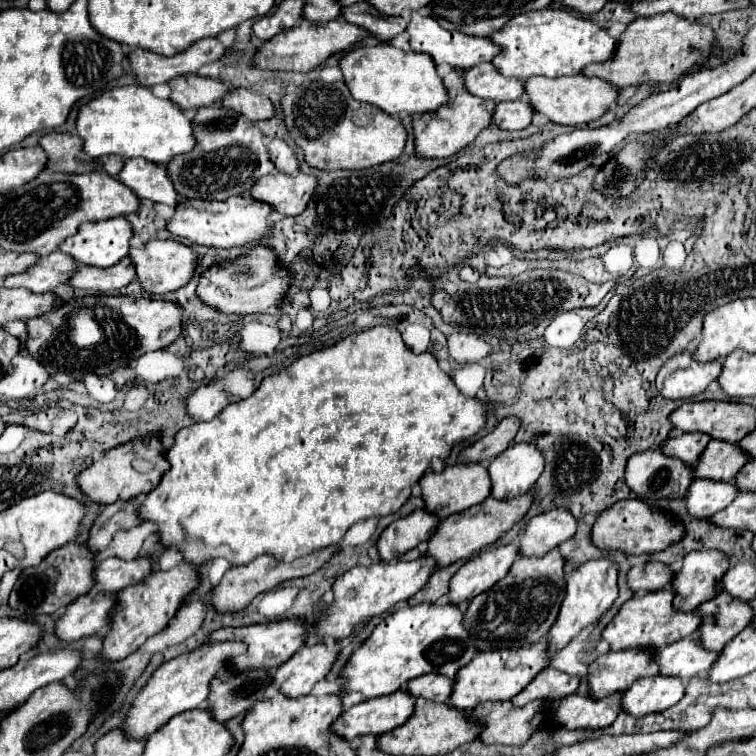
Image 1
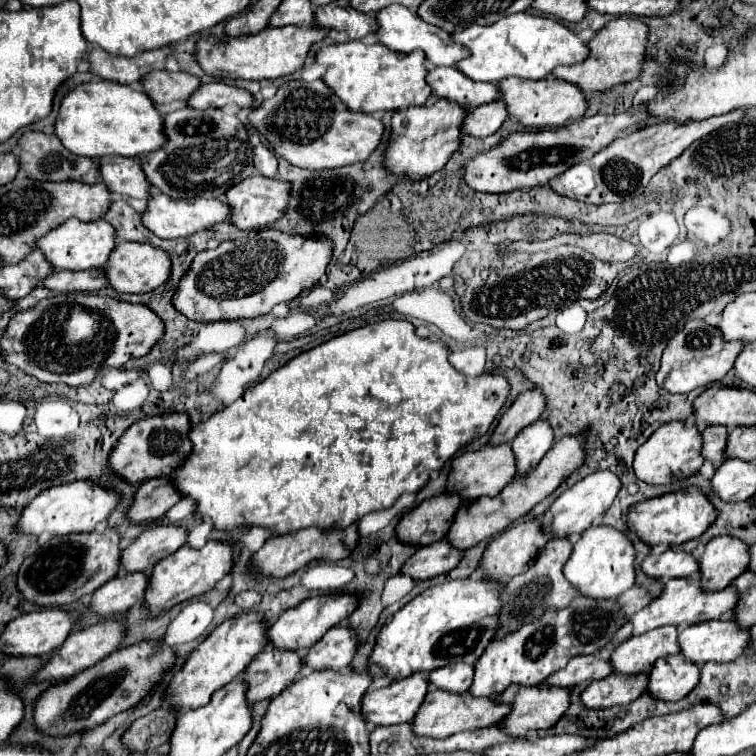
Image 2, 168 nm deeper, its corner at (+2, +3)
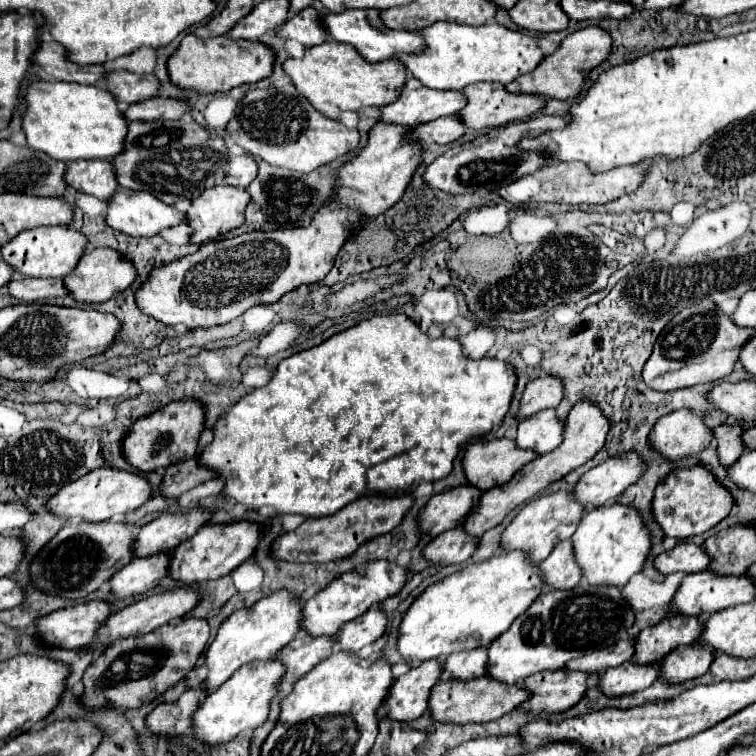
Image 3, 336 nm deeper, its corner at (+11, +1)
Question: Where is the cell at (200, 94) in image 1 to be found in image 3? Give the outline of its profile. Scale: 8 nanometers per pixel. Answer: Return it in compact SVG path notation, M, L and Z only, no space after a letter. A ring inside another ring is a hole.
M126 70L108 72L108 76L104 76L104 82L106 82L106 90L110 94L114 94L122 106L148 100L160 88L160 82L156 76L134 74L134 72L126 72Z

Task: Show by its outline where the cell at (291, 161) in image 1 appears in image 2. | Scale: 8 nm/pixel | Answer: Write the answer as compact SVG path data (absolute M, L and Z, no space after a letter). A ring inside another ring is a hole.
M257 144L255 146L255 158L253 158L253 162L255 162L255 168L259 170L259 174L269 176L269 178L277 176L277 166L279 166L277 156L265 144Z

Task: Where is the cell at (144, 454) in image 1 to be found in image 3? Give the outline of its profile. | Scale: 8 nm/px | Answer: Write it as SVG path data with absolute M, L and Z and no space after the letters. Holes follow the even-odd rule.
M184 398L166 404L164 408L156 410L154 414L140 418L132 428L130 434L124 438L124 456L132 464L132 468L140 472L152 472L176 464L180 460L190 460L196 456L198 438L204 430L206 412L200 400Z

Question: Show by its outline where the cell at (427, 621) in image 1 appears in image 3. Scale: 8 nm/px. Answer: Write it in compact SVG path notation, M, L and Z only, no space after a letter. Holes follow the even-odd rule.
M512 550L496 554L480 564L468 564L460 572L454 572L446 576L442 582L436 582L428 586L410 606L406 612L400 632L398 632L398 650L400 654L412 662L412 660L432 660L432 658L446 658L452 652L460 650L476 650L476 648L488 648L496 636L500 636L510 624L528 610L528 606L540 596L544 588L542 576L538 572L538 566L530 562L526 552Z

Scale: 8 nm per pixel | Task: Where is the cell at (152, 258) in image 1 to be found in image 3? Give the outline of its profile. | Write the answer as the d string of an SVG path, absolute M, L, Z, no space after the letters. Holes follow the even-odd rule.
M96 248L90 254L84 254L80 258L80 264L76 266L76 270L72 270L72 274L64 276L64 284L68 288L68 294L76 300L76 302L86 302L86 304L96 304L96 302L104 302L110 296L118 294L120 290L128 288L136 278L136 270L132 264L128 264L128 260L120 258L120 254L116 254L112 248Z

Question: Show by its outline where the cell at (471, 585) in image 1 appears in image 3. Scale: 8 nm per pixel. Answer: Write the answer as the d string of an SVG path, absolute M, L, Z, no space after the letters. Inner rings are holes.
M572 486L560 488L552 494L538 496L538 500L530 500L516 514L516 518L510 522L510 526L504 530L502 548L506 552L524 550L524 552L528 552L528 556L532 558L534 564L540 564L542 560L546 560L550 556L552 548L558 542L568 540L576 532L576 526L578 526L582 514L584 514L584 506L574 498L574 488Z

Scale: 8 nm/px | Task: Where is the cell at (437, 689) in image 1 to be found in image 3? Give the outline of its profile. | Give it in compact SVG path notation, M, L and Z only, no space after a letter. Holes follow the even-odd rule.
M478 648L476 652L456 652L442 662L444 678L472 680L478 676L486 676L486 664L488 664L486 648Z

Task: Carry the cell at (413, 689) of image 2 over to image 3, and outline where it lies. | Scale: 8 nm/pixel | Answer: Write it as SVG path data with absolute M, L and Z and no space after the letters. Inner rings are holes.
M440 660L414 666L408 674L394 680L384 710L394 720L416 720L428 710L428 692L440 680Z

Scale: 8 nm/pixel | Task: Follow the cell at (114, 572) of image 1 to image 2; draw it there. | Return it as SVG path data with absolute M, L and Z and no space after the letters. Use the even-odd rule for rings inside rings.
M157 526L145 530L121 552L119 564L125 572L149 572L159 560L181 548L185 538L187 532L179 526Z

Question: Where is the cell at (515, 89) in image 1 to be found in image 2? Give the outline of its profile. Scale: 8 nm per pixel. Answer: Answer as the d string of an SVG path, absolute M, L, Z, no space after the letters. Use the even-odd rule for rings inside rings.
M455 66L431 68L427 82L437 96L451 98L463 108L477 108L501 98L501 88L497 84L473 82L471 78L465 78L465 74L461 74L461 70Z

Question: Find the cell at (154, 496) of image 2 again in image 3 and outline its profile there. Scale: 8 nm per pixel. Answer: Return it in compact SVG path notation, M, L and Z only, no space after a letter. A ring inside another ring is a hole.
M198 458L172 464L166 468L166 474L162 480L162 494L168 498L178 498L184 492L192 490L194 486L198 486L214 476L216 476L216 472L198 464Z

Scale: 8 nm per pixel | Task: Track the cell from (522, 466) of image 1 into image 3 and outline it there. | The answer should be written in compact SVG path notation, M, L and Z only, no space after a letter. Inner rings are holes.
M540 410L532 418L524 418L518 426L516 444L520 448L532 448L538 454L554 450L562 442L564 420L556 410Z

